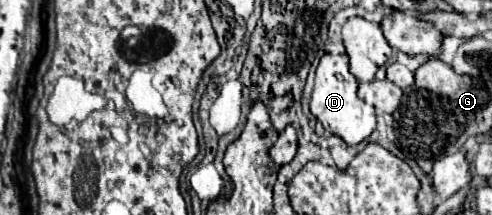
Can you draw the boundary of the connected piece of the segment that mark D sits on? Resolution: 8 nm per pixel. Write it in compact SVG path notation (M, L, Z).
M324 55L316 69L316 83L310 99L312 115L324 125L326 131L340 137L346 145L358 145L370 137L376 129L376 113L374 107L362 101L356 95L358 81L348 71L348 57L346 55Z

